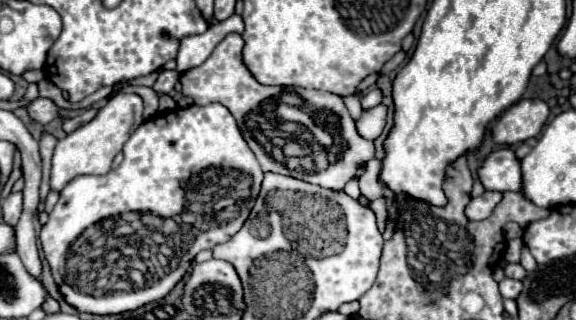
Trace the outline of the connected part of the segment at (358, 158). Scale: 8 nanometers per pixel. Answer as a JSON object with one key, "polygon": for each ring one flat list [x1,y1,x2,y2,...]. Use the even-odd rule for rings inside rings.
{"polygon":[[237,33,227,35,203,65,181,73,179,81,183,85,183,95,191,97,197,105,225,105,237,119,237,125,263,171,289,175,327,189,343,189,347,181,359,179,365,173,365,163,375,159,375,147,373,141,357,135,355,121,343,99,327,91,305,89,301,91,303,95,299,95,301,105,289,105,283,95,299,89,261,85,251,71,247,71,241,53,243,37],[321,115,335,115,337,123,323,123,319,121]]}

